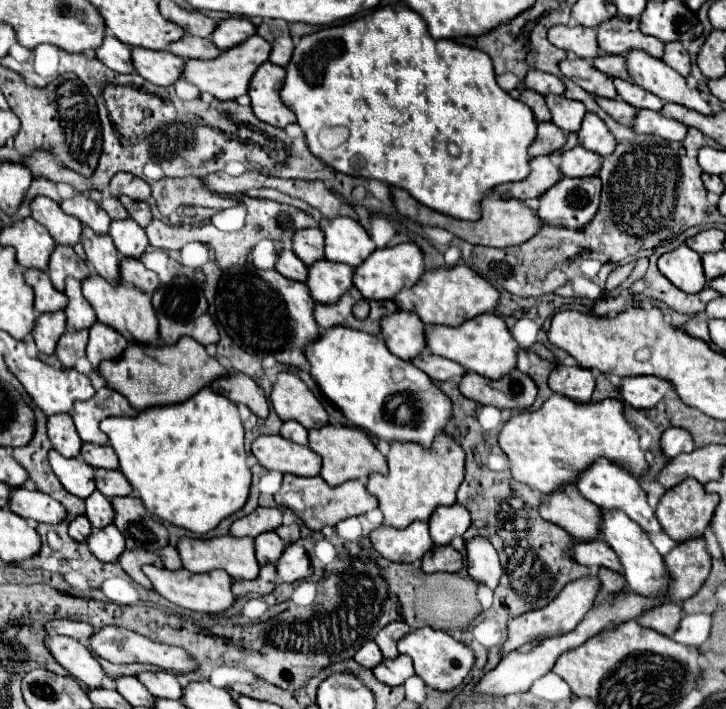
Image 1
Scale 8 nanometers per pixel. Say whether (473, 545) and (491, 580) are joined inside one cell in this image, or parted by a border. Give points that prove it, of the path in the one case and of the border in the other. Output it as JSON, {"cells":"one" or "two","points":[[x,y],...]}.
{"cells":"one","points":[[482,563]]}

